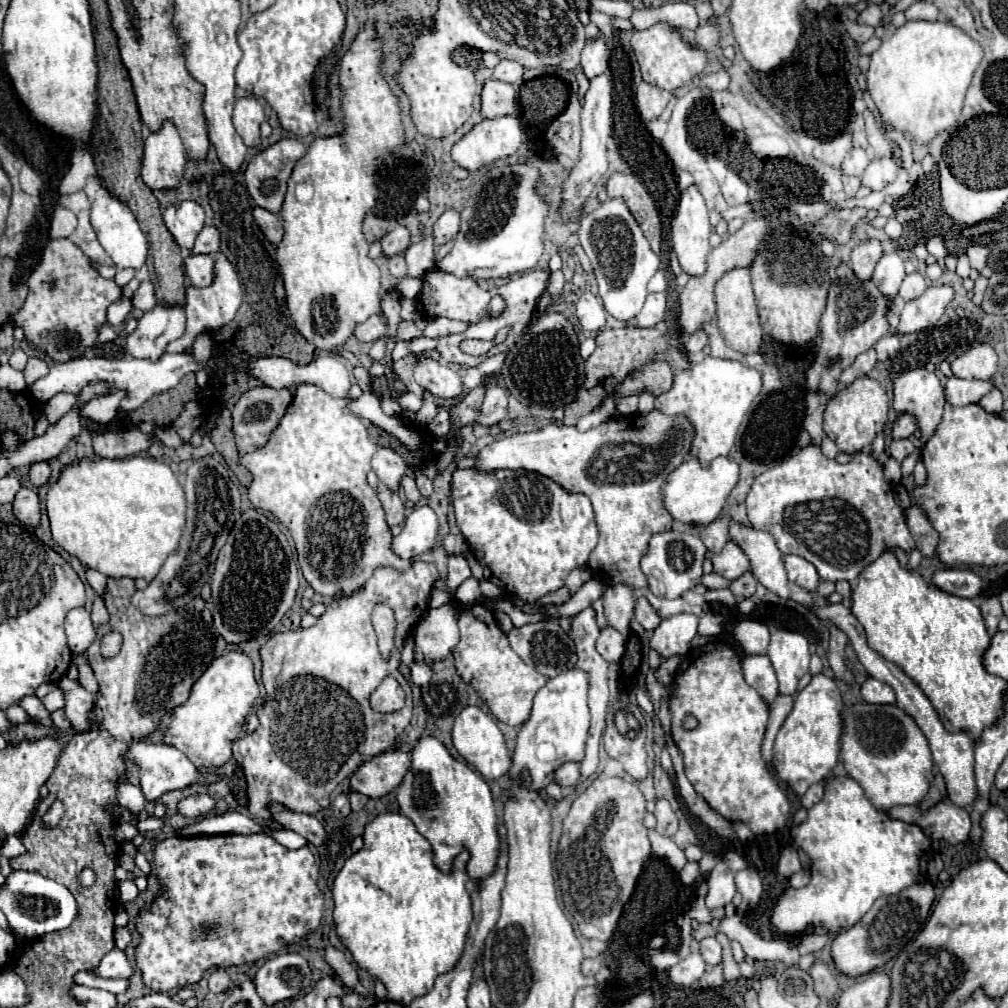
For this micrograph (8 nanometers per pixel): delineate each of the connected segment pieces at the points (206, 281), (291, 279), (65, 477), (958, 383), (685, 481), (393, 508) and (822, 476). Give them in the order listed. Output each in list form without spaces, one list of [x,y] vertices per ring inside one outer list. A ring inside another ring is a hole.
[[[190,254],[184,260],[184,270],[186,270],[186,280],[192,286],[206,288],[214,282],[214,256],[210,254]]]
[[[370,26],[360,32],[350,52],[340,62],[340,86],[344,90],[342,108],[346,114],[346,132],[336,138],[316,138],[308,154],[298,162],[288,182],[288,194],[280,212],[284,220],[284,240],[278,246],[278,264],[286,288],[286,304],[294,320],[296,330],[316,348],[334,352],[352,338],[358,322],[366,322],[380,308],[380,270],[368,258],[368,242],[362,236],[362,220],[366,212],[376,204],[376,170],[382,166],[382,154],[402,146],[404,134],[400,124],[400,108],[396,96],[378,74],[380,44]],[[300,182],[310,182],[314,196],[310,202],[296,202],[294,188]]]
[[[82,458],[76,464],[62,468],[58,480],[46,492],[46,510],[54,542],[88,568],[114,578],[128,576],[152,580],[166,556],[178,546],[184,530],[186,500],[182,486],[172,474],[170,466],[158,462],[156,458]]]
[[[956,376],[946,382],[946,400],[952,406],[978,404],[982,396],[986,396],[994,388],[992,380],[960,380]]]
[[[694,456],[684,460],[672,474],[668,474],[668,482],[664,482],[664,506],[678,522],[700,522],[710,524],[714,522],[728,500],[728,494],[738,484],[740,466],[730,456],[718,456],[714,458],[706,468],[702,462]]]
[[[370,472],[368,474],[368,484],[374,488],[374,492],[378,492],[378,498],[386,510],[386,520],[390,526],[396,526],[396,524],[402,524],[406,520],[406,508],[404,508],[404,502],[400,498],[398,492],[392,492],[384,482],[380,482],[380,478]]]
[[[810,444],[788,458],[776,462],[764,474],[760,474],[746,498],[748,520],[754,528],[770,532],[776,540],[776,546],[782,554],[798,554],[812,562],[822,580],[848,580],[854,582],[864,566],[874,562],[884,550],[884,532],[886,548],[900,546],[910,552],[916,548],[914,538],[906,526],[904,514],[894,502],[894,492],[884,480],[882,466],[866,452],[858,452],[852,462],[840,464],[822,454],[820,446]]]

